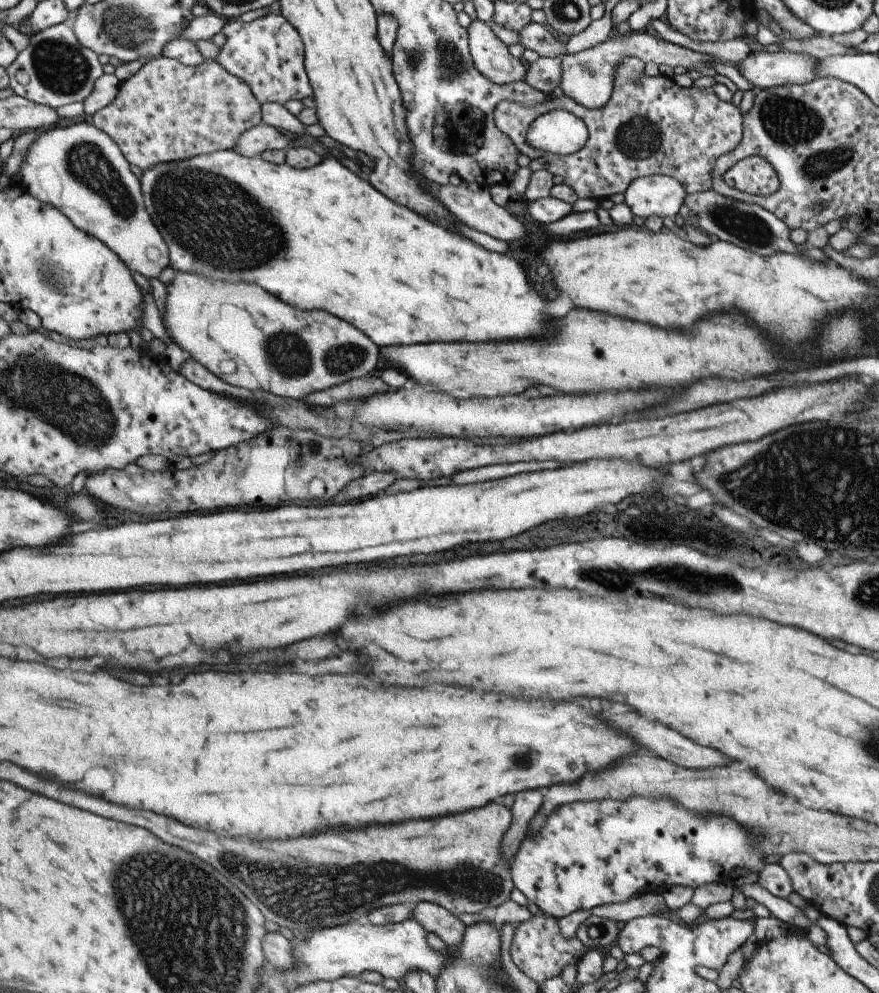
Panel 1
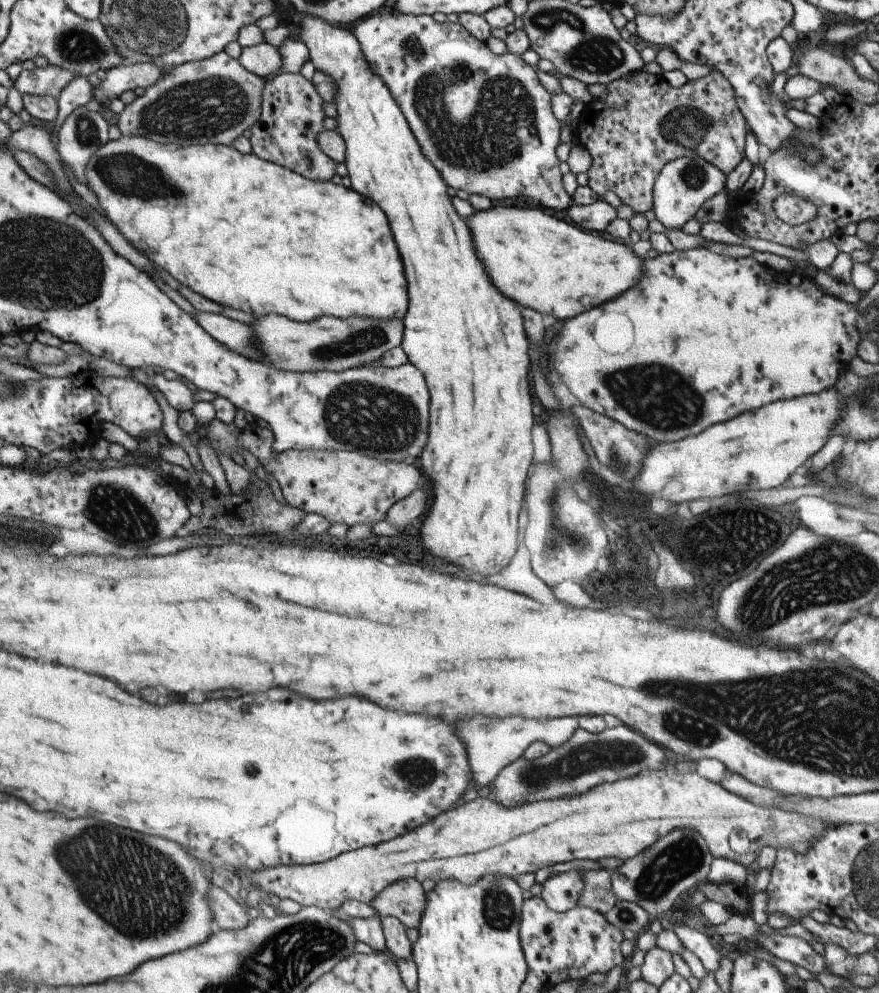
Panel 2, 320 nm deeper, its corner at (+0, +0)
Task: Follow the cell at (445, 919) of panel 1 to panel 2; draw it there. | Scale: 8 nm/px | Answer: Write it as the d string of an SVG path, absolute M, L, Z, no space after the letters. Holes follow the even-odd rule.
M399 879L385 887L367 904L378 917L394 916L405 928L416 928L425 904L425 895L415 879Z

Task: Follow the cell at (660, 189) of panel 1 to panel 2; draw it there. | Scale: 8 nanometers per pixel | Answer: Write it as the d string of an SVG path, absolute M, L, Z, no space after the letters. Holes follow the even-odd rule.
M681 157L667 162L657 174L652 187L654 219L663 224L665 229L681 229L685 222L695 217L695 213L707 198L726 188L725 180L726 176L723 176L717 168L713 168L699 157L692 159Z

